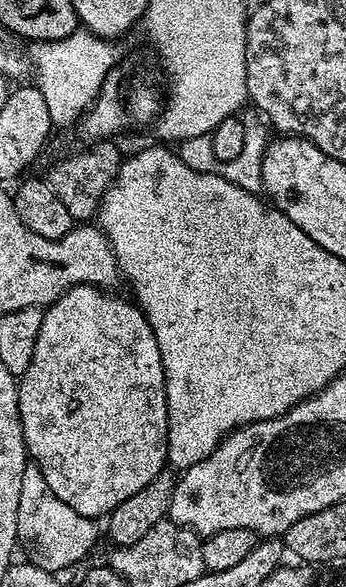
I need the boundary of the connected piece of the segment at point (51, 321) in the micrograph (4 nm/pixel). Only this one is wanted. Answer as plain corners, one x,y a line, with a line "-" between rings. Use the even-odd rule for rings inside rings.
81,284
70,288
55,304
49,305
42,313
40,334
36,334
36,350
32,350
32,362
18,380
19,416
23,424
23,438
29,459
38,465
44,474
44,482
52,486
52,494
60,498
76,514
91,518
105,517
113,508
120,506
124,498
132,498
136,490
144,490
152,478
156,478
167,467
166,435
168,434
168,406
166,405
166,379
160,358
160,346
156,346
156,334
147,322
145,314
137,303
121,300
110,290
95,288
93,284

